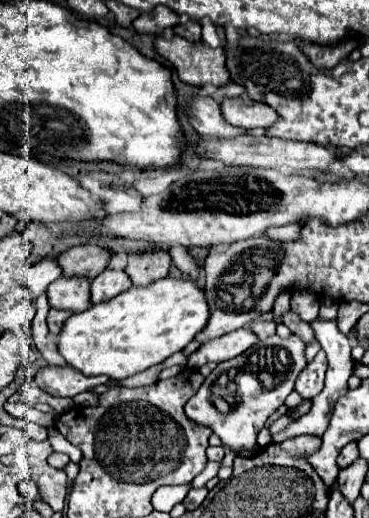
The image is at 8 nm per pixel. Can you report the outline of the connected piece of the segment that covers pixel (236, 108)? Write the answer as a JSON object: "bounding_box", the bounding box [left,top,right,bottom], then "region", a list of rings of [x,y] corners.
{"bounding_box":[220,97,276,129],"region":[[[248,97],[222,99],[220,109],[222,109],[224,121],[240,129],[252,129],[252,127],[266,129],[276,121],[274,109],[268,109],[268,105],[262,105],[256,101],[248,101]]]}

